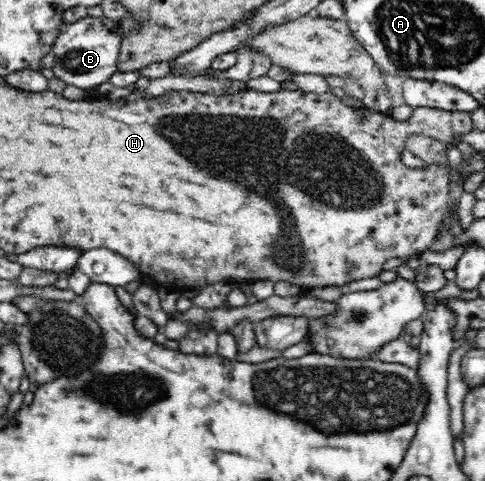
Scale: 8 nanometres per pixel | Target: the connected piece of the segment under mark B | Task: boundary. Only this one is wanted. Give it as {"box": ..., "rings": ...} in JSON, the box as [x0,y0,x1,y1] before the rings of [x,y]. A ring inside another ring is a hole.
{"box":[51,16,122,90],"rings":[[[84,16],[80,21],[67,24],[56,37],[51,52],[54,54],[52,72],[66,86],[74,86],[81,90],[96,89],[110,80],[117,73],[117,61],[121,49],[122,38],[113,31],[106,18]]]}

